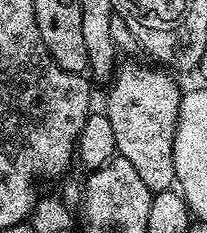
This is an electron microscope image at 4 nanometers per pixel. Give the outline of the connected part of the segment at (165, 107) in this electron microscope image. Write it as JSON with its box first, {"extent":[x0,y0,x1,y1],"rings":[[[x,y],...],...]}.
{"extent":[105,63,184,193],"rings":[[[123,63],[116,66],[107,91],[105,114],[117,137],[118,158],[129,161],[141,176],[141,181],[153,193],[170,191],[176,186],[173,165],[173,141],[179,120],[179,106],[184,92],[164,70],[146,67],[143,63]]]}

